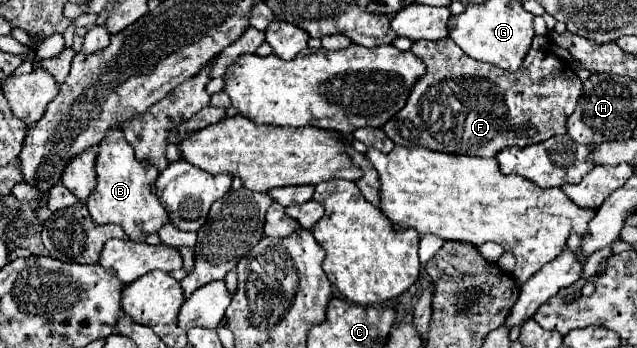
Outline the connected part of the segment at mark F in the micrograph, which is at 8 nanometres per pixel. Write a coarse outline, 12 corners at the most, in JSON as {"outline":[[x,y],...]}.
{"outline":[[450,38],[382,126],[398,146],[482,158],[566,134],[582,92],[552,50],[516,72]]}

